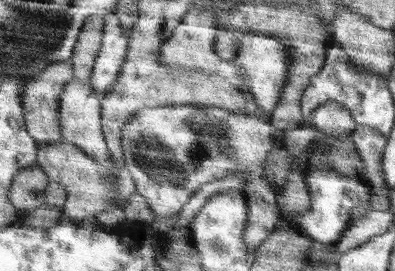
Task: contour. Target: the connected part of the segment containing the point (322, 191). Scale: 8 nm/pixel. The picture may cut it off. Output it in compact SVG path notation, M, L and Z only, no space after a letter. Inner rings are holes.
M313 167L313 171L305 174L304 178L310 195L310 207L309 210L305 210L305 213L287 213L283 215L282 219L291 222L293 226L303 229L312 239L319 240L321 242L336 242L341 236L341 233L345 229L348 229L351 223L351 213L354 208L359 206L369 205L371 195L373 195L372 188L369 188L368 184L363 182L362 178L345 177L345 174L338 174L331 169L325 169L325 167Z

